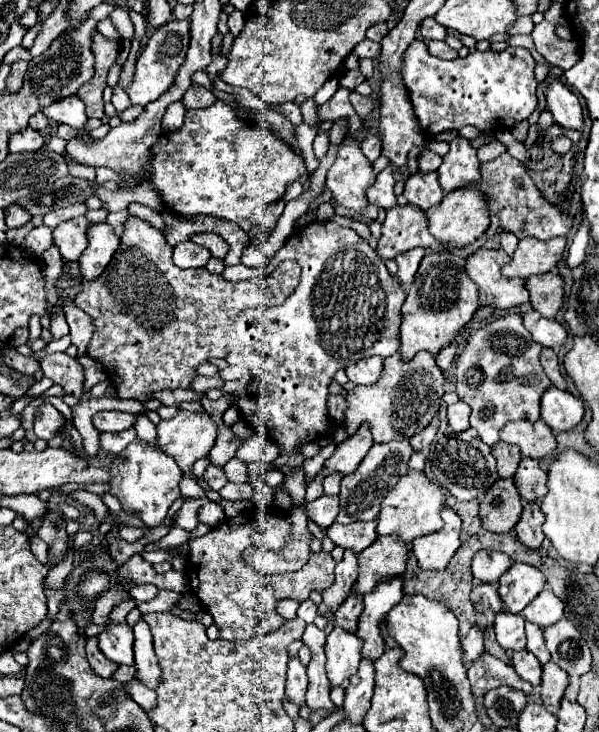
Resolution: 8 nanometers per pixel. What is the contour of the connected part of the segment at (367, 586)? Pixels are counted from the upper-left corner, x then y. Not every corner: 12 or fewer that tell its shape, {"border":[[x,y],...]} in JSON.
{"border":[[379,535],[359,553],[353,589],[373,591],[383,577],[403,575],[409,547]]}

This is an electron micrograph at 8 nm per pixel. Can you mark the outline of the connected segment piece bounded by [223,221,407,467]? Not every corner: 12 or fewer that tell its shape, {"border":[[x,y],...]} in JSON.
{"border":[[313,221],[263,269],[303,267],[249,309],[253,423],[277,467],[331,431],[329,383],[393,355],[405,291],[353,229]]}

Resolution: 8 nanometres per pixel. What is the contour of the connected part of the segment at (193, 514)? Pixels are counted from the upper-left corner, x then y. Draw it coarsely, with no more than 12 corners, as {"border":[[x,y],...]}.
{"border":[[185,501],[175,515],[175,525],[185,531],[195,529],[197,509],[209,501]]}

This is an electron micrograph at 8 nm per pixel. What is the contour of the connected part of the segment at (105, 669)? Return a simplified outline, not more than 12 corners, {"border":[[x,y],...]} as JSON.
{"border":[[97,637],[87,641],[87,659],[97,675],[119,667],[101,653]]}

